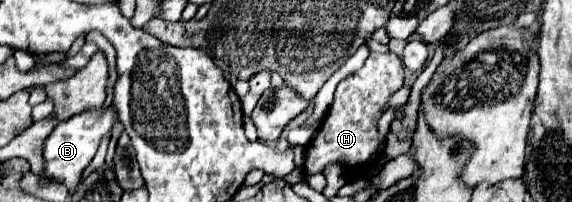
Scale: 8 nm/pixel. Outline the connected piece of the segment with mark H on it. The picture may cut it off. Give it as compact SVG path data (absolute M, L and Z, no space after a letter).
M372 52L364 66L344 78L338 88L334 102L322 120L318 134L314 136L312 144L306 150L306 164L304 172L316 174L322 172L328 164L344 160L346 168L366 166L370 160L378 160L382 154L382 144L378 142L378 118L382 106L388 98L402 88L402 60L396 54L378 54Z

